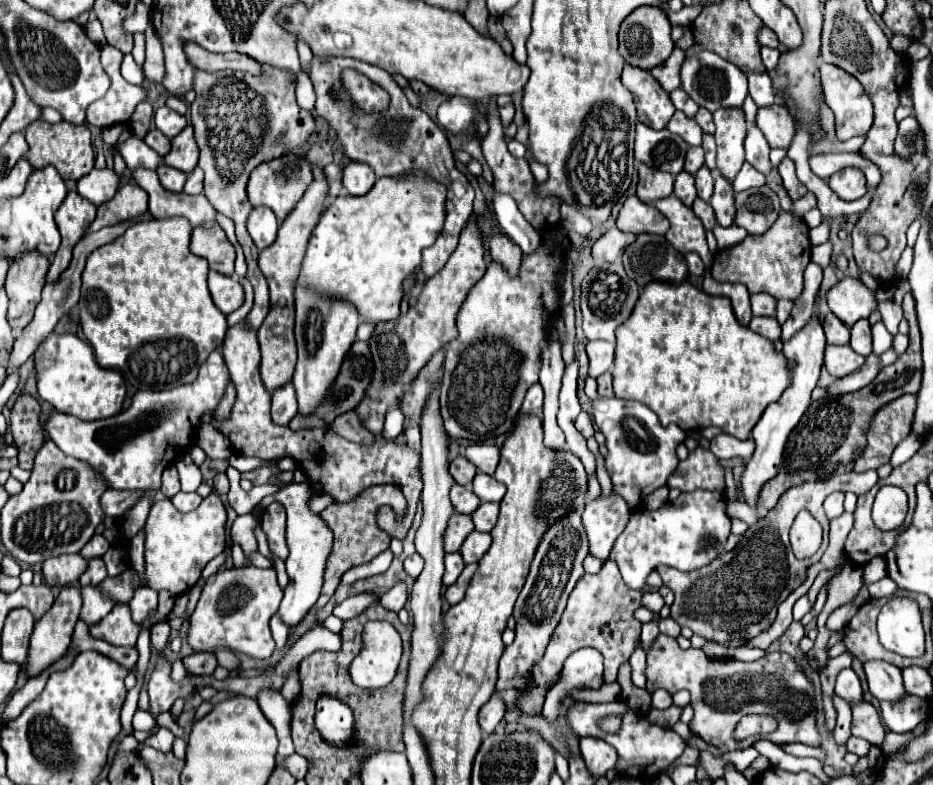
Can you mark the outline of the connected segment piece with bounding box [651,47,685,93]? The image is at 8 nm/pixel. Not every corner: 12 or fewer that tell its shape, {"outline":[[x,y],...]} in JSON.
{"outline":[[675,47],[671,57],[651,75],[667,93],[681,87],[679,67],[685,53]]}

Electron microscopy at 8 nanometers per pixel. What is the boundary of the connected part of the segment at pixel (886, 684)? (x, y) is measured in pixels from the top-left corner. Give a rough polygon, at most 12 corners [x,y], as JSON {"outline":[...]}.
{"outline":[[887,661],[863,663],[879,701],[905,695],[901,669]]}

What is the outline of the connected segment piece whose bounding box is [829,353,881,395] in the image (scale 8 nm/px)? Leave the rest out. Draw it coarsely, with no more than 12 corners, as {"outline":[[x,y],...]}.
{"outline":[[871,353],[863,367],[837,379],[829,393],[845,395],[869,385],[881,371],[879,355]]}

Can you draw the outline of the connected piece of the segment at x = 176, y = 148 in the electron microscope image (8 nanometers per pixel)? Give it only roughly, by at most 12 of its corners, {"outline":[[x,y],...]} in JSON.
{"outline":[[187,125],[173,139],[165,163],[191,173],[199,147]]}

